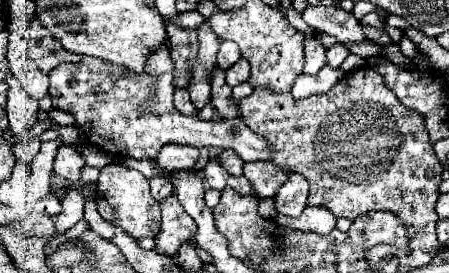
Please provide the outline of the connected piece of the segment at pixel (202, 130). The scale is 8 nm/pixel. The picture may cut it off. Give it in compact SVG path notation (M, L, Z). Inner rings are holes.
M164 44L164 48L156 48L152 56L148 56L144 64L144 72L132 72L124 66L110 64L100 58L82 56L80 62L62 62L50 72L50 96L52 106L60 108L74 116L76 124L84 130L86 140L90 144L96 144L100 150L112 154L112 156L132 156L136 160L154 160L164 144L192 144L196 148L202 146L218 146L218 148L232 148L244 162L266 162L272 160L272 146L266 144L266 140L258 134L254 134L242 118L236 120L210 120L204 122L200 118L190 118L180 112L176 112L172 94L174 94L174 62L170 56L170 46Z

